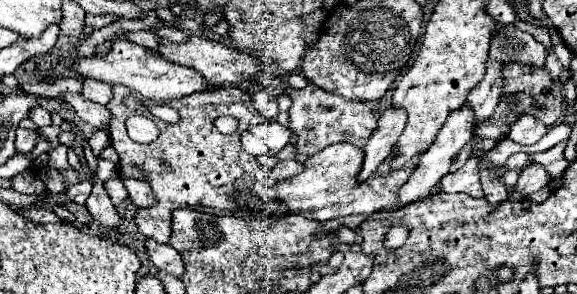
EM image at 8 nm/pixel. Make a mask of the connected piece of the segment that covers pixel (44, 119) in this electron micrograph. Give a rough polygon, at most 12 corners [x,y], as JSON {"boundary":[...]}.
{"boundary":[[40,106],[30,112],[38,128],[52,124],[48,110]]}

